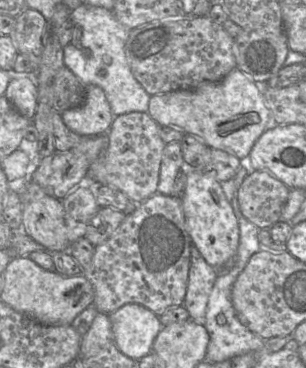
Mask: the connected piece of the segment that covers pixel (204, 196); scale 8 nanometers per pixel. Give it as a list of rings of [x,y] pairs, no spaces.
[[[193,170],[186,175],[181,195],[186,230],[203,258],[212,267],[218,267],[235,256],[239,245],[239,224],[214,171]]]

